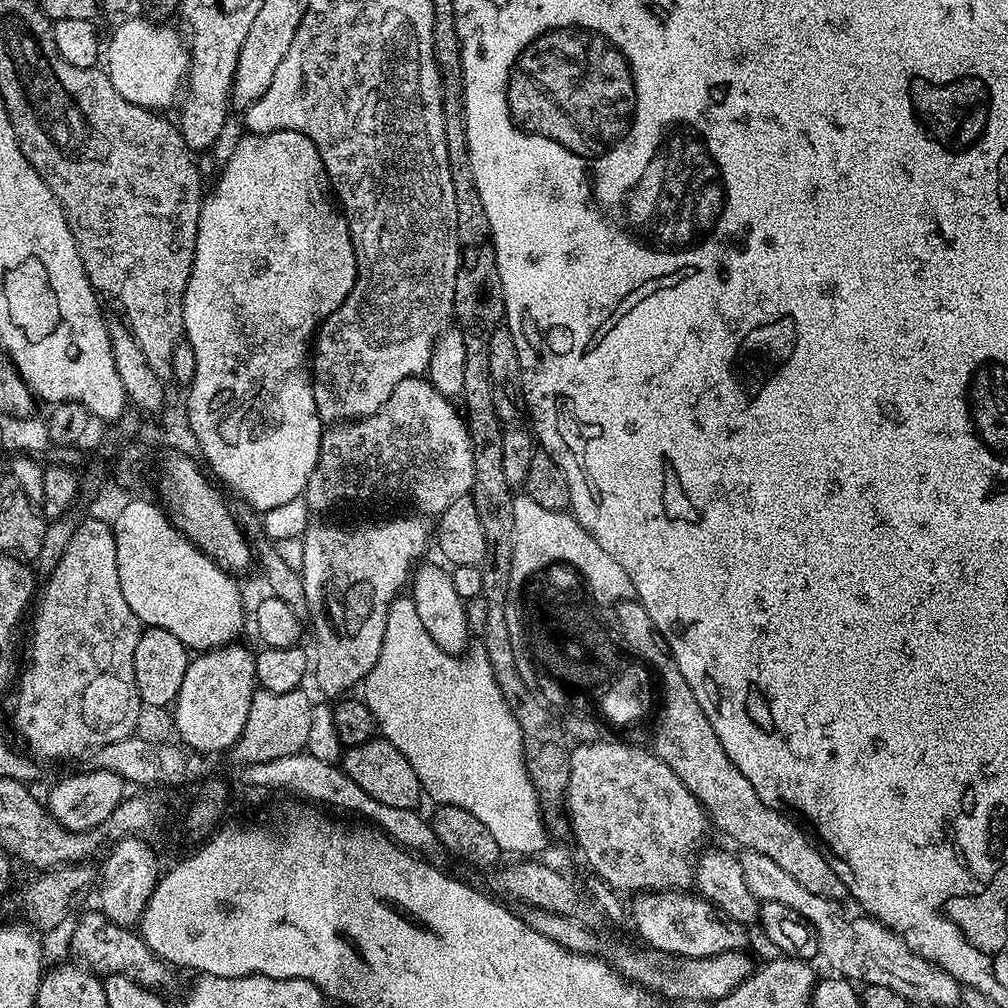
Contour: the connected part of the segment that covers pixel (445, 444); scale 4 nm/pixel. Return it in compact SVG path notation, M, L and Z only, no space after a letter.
M413 378L411 380L403 380L398 382L398 386L394 386L394 394L390 394L390 398L379 412L375 412L373 416L367 416L364 420L353 420L351 422L340 422L323 433L320 438L320 453L318 454L318 466L314 470L314 474L310 476L308 487L304 490L303 499L306 501L309 509L313 513L324 512L327 508L332 508L335 504L340 504L343 500L372 500L375 496L389 496L392 500L412 500L412 504L417 513L421 517L432 518L439 517L440 513L446 510L446 506L450 506L450 502L458 502L458 498L469 495L474 482L474 454L470 450L470 434L468 433L468 422L464 419L461 409L456 408L449 397L444 396L432 381L427 378Z

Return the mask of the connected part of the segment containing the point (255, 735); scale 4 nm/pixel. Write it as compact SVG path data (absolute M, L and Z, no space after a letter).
M260 688L252 696L250 714L246 714L246 726L234 743L234 752L241 765L264 763L270 759L280 759L284 755L303 753L308 747L310 718L314 700L304 690L274 694Z

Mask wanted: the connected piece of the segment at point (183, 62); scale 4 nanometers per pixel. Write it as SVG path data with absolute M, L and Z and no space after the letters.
M128 20L125 24L120 24L116 28L116 33L112 36L112 41L106 44L106 71L114 90L126 98L126 102L134 102L143 108L153 110L165 110L177 103L178 97L182 92L182 85L185 83L188 74L188 58L190 55L189 45L185 37L180 36L172 28L167 28L167 23L153 22L148 20Z

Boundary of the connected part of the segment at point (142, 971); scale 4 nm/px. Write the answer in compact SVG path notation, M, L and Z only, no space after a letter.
M99 910L84 912L77 918L68 944L77 956L73 957L89 972L101 977L125 976L149 990L161 990L160 988L168 988L172 984L173 969L148 948L148 943L139 931L106 919Z

